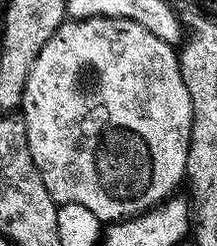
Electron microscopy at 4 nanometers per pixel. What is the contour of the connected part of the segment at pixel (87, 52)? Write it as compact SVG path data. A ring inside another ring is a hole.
M94 16L91 19L71 19L64 21L45 41L45 49L37 53L37 61L33 61L33 69L29 69L29 81L25 81L25 93L21 104L21 118L25 125L25 133L29 141L29 153L33 157L33 165L37 165L37 173L41 173L41 181L45 181L45 189L49 189L49 197L53 197L56 205L72 203L85 205L89 213L93 213L100 221L131 221L142 213L150 212L165 199L172 198L175 191L184 182L187 174L187 158L189 157L189 133L193 121L193 105L189 105L189 93L185 89L185 81L181 81L179 56L176 48L158 37L153 37L144 26L136 21L125 19L107 19L105 16Z

